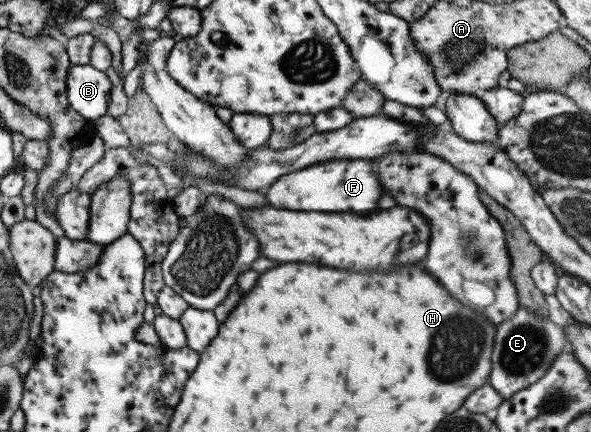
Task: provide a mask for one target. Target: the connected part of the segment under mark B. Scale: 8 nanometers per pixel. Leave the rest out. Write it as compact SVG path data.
M89 64L70 65L66 75L68 106L84 119L93 122L106 115L112 84L104 72Z

